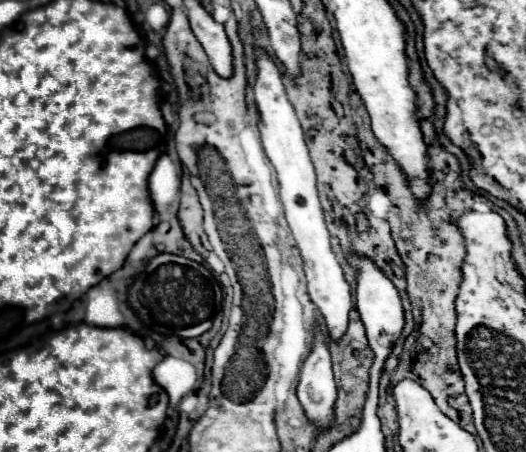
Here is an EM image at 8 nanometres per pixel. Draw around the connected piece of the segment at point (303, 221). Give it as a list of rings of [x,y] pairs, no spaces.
[[[254,46],[254,58],[256,58],[256,82],[252,88],[254,88],[254,102],[256,102],[256,108],[260,114],[258,116],[258,130],[262,136],[264,152],[278,174],[280,198],[284,204],[286,222],[292,230],[292,236],[296,240],[296,246],[298,246],[302,262],[304,262],[304,272],[306,272],[306,280],[308,280],[308,294],[310,294],[312,302],[324,314],[328,334],[334,340],[338,340],[338,338],[342,338],[342,334],[346,332],[346,326],[348,326],[348,312],[352,308],[350,286],[344,280],[342,268],[336,262],[336,256],[330,248],[330,236],[326,230],[326,222],[324,222],[318,192],[316,192],[314,166],[312,166],[312,160],[308,156],[302,126],[296,118],[294,106],[290,104],[290,100],[286,96],[278,66],[262,46]]]

